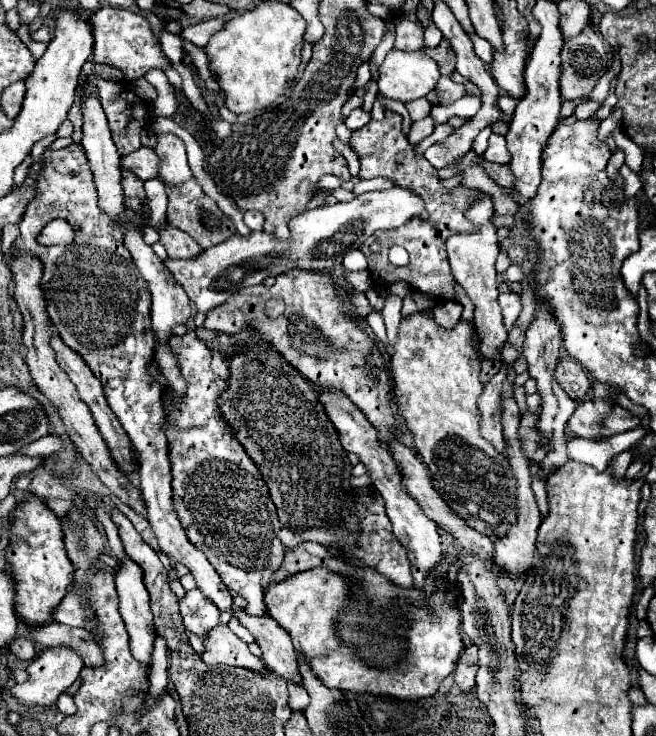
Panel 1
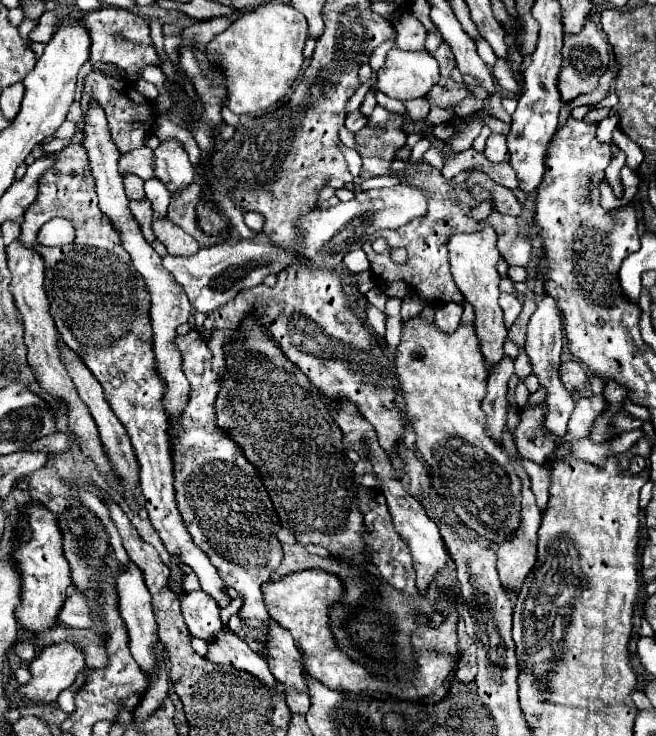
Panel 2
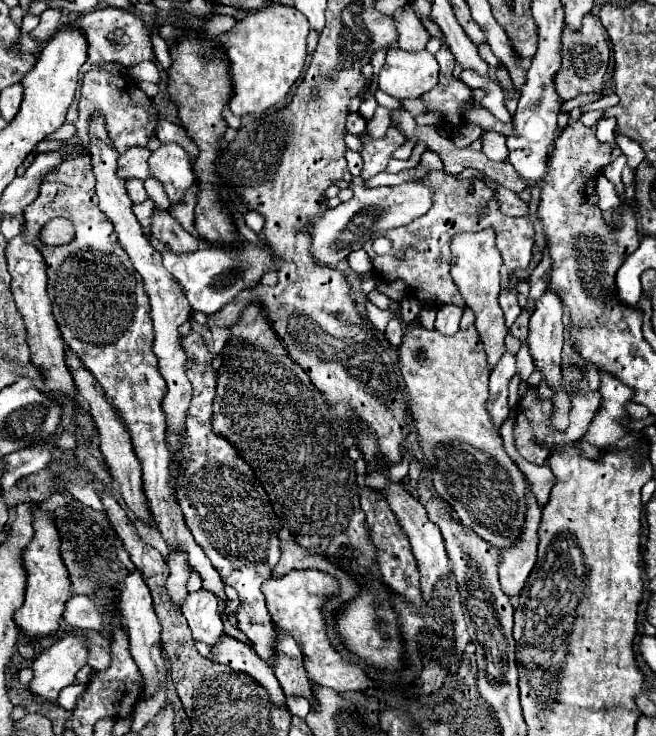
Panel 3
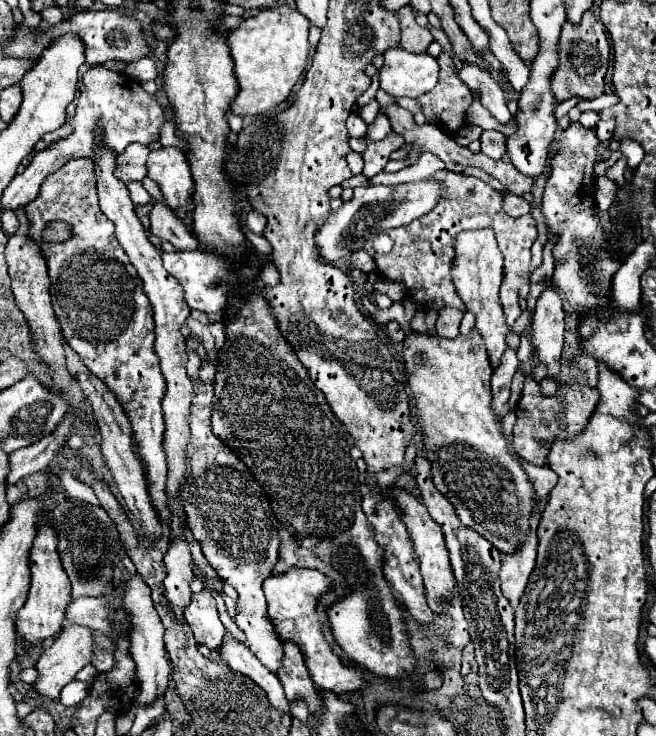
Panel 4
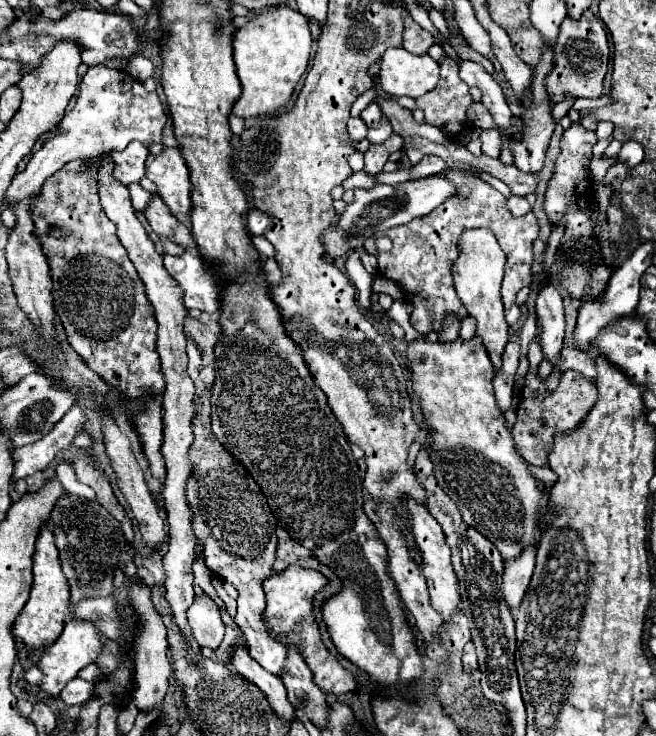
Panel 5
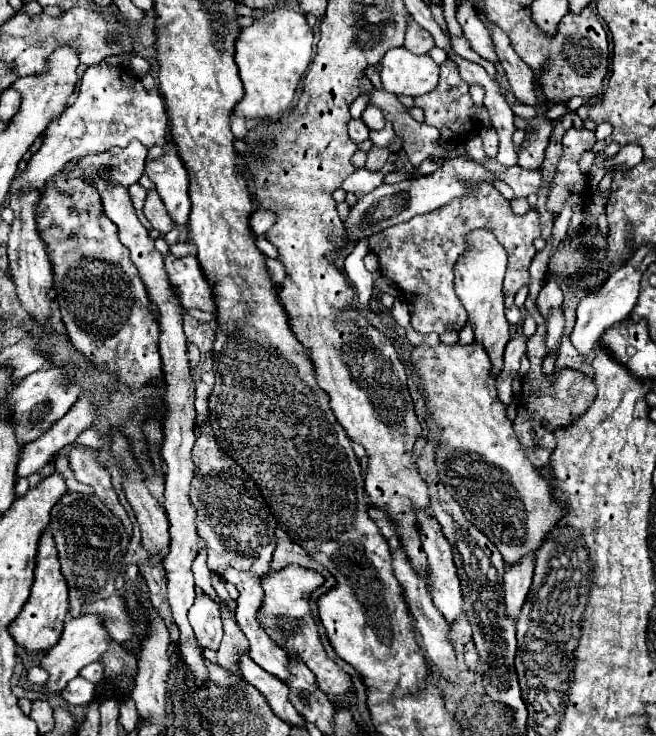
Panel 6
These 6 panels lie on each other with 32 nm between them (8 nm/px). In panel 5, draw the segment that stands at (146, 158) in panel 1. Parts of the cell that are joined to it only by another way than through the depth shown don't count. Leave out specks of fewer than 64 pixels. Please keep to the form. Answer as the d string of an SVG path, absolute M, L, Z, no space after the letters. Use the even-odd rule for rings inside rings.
M132 142L128 148L118 152L118 158L112 158L114 162L114 178L122 182L124 186L138 182L144 176L144 162L148 156L148 148L140 142Z

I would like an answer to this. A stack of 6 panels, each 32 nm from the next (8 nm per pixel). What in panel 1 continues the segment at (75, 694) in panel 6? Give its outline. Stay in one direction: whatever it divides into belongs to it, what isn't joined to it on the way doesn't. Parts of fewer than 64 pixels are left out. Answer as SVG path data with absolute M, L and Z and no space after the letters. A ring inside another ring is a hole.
M64 692L64 694L56 700L56 706L58 706L58 710L60 710L62 714L66 714L66 716L70 716L70 714L76 712L74 698L72 698L72 694L68 694L68 692Z

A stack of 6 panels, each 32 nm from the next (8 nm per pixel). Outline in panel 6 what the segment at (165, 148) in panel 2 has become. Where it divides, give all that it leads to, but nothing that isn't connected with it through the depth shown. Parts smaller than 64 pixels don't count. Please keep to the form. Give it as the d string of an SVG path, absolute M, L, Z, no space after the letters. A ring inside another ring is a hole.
M166 150L166 154L158 160L146 162L146 174L156 184L156 190L174 220L174 230L170 230L164 238L168 244L178 244L180 230L188 226L190 214L190 198L188 198L188 172L178 158L176 150Z

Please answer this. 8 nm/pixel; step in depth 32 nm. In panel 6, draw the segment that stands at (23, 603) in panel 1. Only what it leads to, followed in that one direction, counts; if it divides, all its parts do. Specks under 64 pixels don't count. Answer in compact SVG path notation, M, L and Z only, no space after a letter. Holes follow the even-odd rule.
M44 532L38 544L38 556L36 556L36 570L34 570L34 584L30 590L30 598L24 604L22 612L14 618L14 622L8 626L8 632L16 640L18 646L22 646L26 652L40 654L52 648L62 634L64 620L68 616L68 586L64 576L60 574L60 562L56 556L56 544L50 532Z

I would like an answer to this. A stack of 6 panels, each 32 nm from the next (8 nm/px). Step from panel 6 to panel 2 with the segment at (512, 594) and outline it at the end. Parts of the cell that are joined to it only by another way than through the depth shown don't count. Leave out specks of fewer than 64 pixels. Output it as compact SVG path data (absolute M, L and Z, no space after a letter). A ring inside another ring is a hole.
M512 462L516 472L520 474L522 478L522 526L516 530L514 538L502 546L498 546L498 574L500 574L500 582L502 582L502 588L512 594L512 592L518 592L520 590L520 584L524 584L524 578L528 576L528 570L532 570L534 562L536 562L536 542L538 542L538 526L540 526L540 518L542 518L542 512L540 508L536 506L536 498L530 490L530 480L526 476L526 472L522 470L522 466L518 462Z

